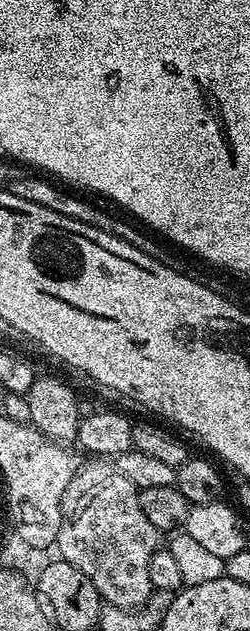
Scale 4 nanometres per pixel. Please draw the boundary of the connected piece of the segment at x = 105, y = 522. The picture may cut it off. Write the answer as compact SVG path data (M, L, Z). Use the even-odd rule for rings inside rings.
M81 462L70 485L66 485L66 493L62 497L62 521L55 546L60 547L59 558L74 565L74 569L82 569L82 573L86 573L86 577L94 581L94 589L98 589L101 600L107 606L135 611L152 598L152 558L159 547L161 550L162 533L154 529L154 525L150 525L150 520L146 518L146 513L142 513L140 491L130 481L126 481L126 477L122 477L122 473L111 462Z

